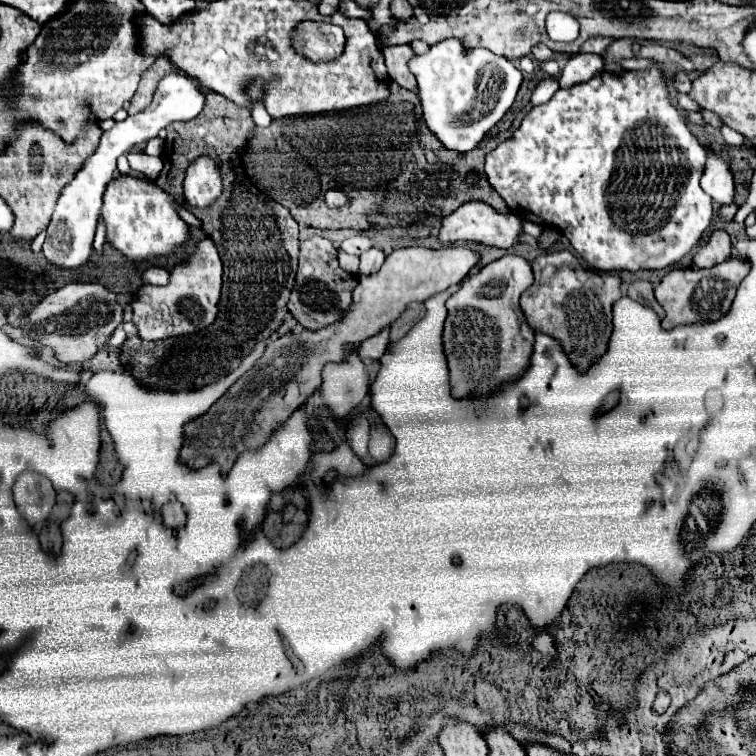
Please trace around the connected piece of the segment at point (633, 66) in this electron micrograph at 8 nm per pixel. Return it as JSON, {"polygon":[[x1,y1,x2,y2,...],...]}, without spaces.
{"polygon":[[632,58,626,59,624,62,620,62,620,66,624,68,624,70,644,70,648,68,653,63,650,59,644,58]]}

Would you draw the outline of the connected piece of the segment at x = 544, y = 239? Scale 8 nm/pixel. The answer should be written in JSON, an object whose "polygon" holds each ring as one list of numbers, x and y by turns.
{"polygon":[[544,228,542,234,540,234,540,238,538,238,538,246,540,246,542,250,548,250,548,248,552,248,558,240,560,240,560,232,558,232,558,230,554,230,554,228]]}

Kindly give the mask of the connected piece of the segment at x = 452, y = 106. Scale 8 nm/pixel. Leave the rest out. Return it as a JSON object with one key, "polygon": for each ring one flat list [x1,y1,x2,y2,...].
{"polygon":[[454,38,430,46,426,54,416,54,410,60,410,72,418,82,428,128,446,148,456,152,474,150,486,132,510,110,522,86,522,72,508,58,484,48,466,50]]}

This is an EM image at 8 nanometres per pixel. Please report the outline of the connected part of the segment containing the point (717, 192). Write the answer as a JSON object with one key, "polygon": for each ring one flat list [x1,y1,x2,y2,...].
{"polygon":[[710,154,700,186,714,202,732,204,736,196,736,188,734,188,734,178,730,170,730,158]]}

